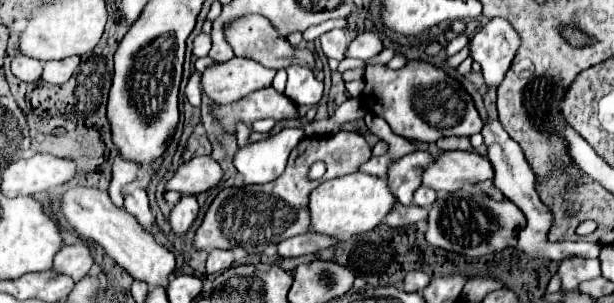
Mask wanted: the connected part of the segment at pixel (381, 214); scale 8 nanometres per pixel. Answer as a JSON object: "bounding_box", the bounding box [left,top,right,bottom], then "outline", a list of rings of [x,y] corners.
{"bounding_box":[309,172,395,240],"outline":[[[353,172],[347,176],[339,176],[327,182],[321,182],[309,194],[309,214],[311,214],[311,230],[317,234],[327,234],[337,240],[347,240],[355,234],[363,234],[379,226],[395,204],[395,196],[391,196],[387,180],[377,176],[367,176],[363,172]]]}

